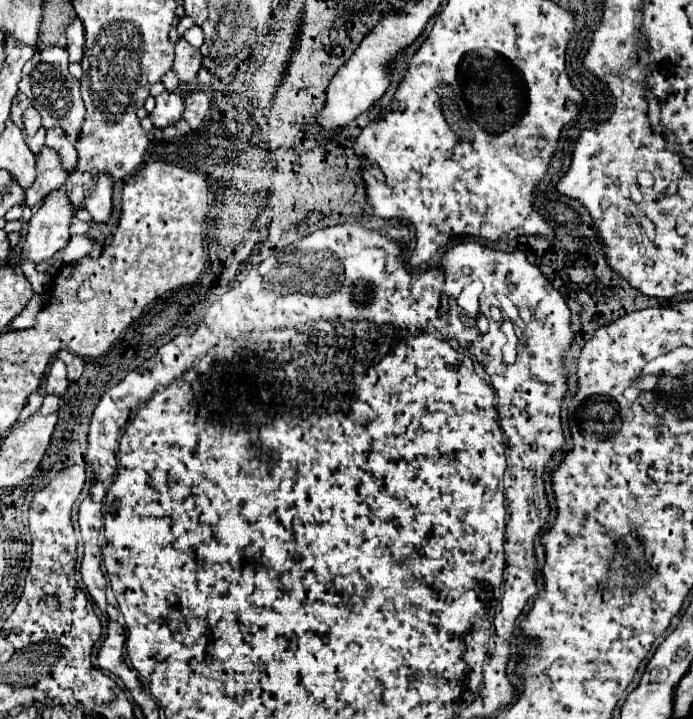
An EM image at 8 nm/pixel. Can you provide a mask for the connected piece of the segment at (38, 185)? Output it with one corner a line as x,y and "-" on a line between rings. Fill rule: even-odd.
43,146
37,156
37,178
25,190
25,196
27,196
25,204
29,206
39,204
51,190
61,188
65,180
67,180
67,172
61,164
61,156
53,148

